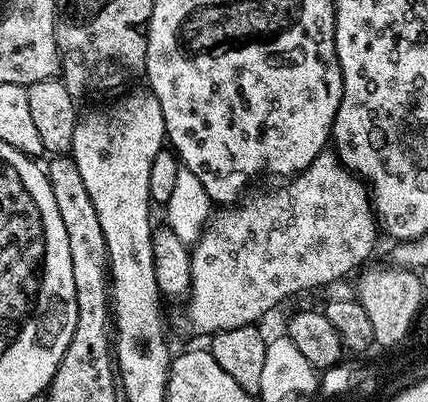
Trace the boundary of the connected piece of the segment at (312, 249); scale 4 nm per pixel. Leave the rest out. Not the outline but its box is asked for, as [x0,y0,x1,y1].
[185,154,377,336]

